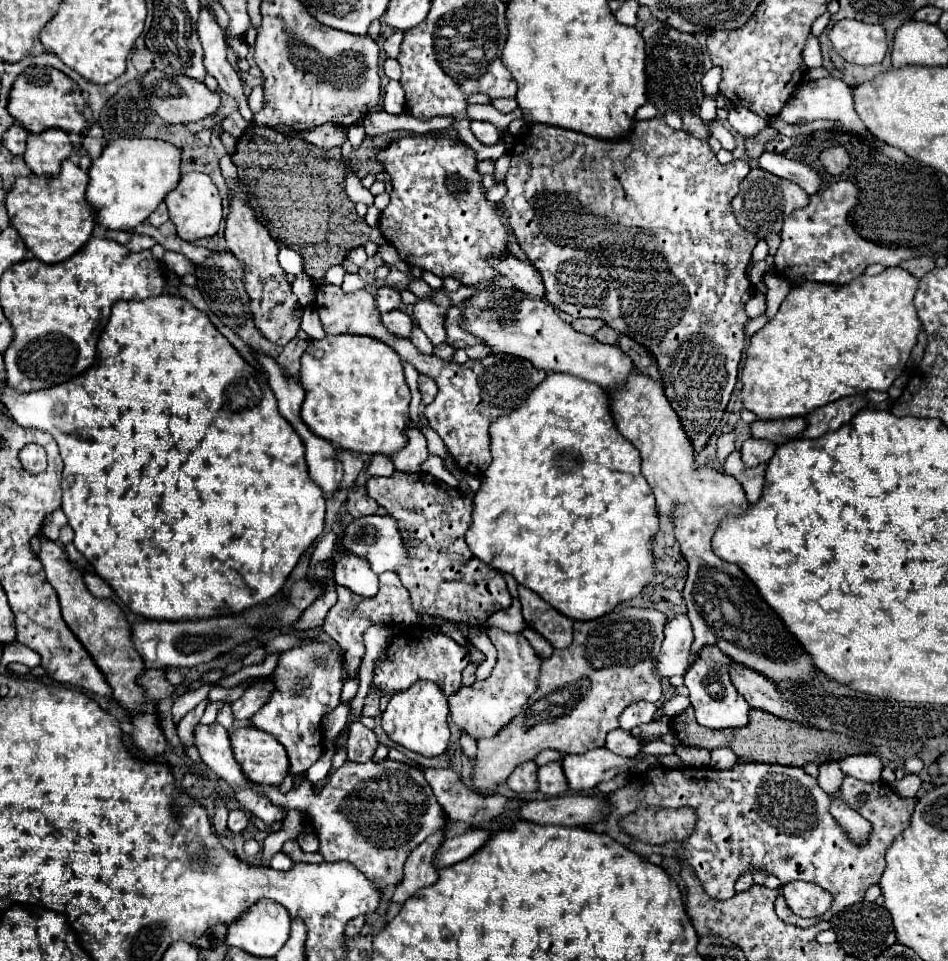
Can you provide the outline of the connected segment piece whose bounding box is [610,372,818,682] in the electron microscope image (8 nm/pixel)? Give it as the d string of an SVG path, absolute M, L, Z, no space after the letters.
M636 372L622 390L610 392L610 396L618 432L640 450L642 474L656 496L658 514L672 520L674 536L688 562L688 578L682 596L696 636L692 652L696 654L702 646L716 644L734 662L768 680L814 680L818 670L812 656L786 630L782 618L764 602L750 578L736 564L718 558L710 546L720 520L726 516L742 516L750 506L740 482L710 464L696 466L694 444L684 432L660 382Z

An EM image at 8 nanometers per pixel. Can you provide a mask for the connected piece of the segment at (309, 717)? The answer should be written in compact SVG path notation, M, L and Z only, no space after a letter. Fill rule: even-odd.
M324 642L286 650L280 656L278 668L272 672L276 690L270 702L252 716L252 724L256 728L266 730L284 744L290 758L290 772L294 774L308 770L322 754L320 720L340 704L340 666L342 662L338 654ZM318 658L326 658L326 662L318 664Z

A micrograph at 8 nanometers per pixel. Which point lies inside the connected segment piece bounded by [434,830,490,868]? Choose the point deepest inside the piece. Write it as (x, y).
(451, 851)

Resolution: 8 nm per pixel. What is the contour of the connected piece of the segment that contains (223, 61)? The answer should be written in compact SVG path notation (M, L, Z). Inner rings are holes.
M206 8L200 10L200 18L198 18L198 34L200 34L200 42L204 48L204 64L206 64L206 72L212 74L218 84L224 84L224 92L234 96L238 100L238 110L242 114L242 118L252 124L254 114L248 108L248 100L244 96L242 90L242 80L238 70L228 62L228 46L226 46L226 34L220 28L216 16Z

